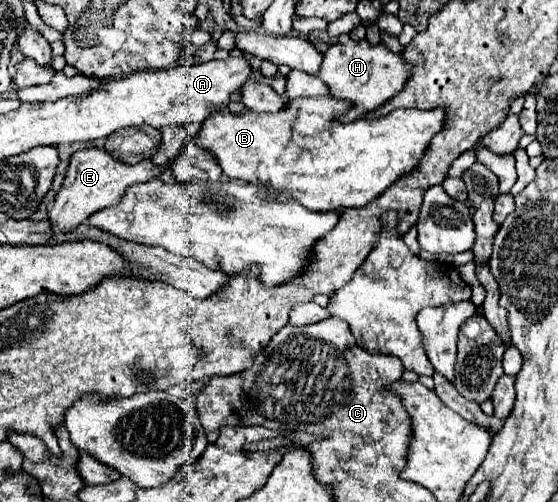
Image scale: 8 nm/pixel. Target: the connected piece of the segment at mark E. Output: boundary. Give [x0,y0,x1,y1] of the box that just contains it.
[47,148,163,234]

